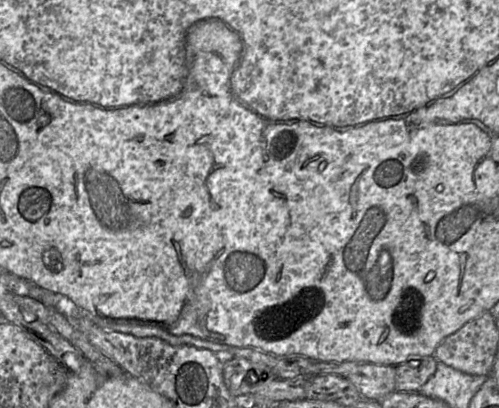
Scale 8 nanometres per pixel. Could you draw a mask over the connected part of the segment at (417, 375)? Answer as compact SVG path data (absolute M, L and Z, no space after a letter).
M427 355L397 365L395 391L419 391L436 372L437 363L434 355Z

